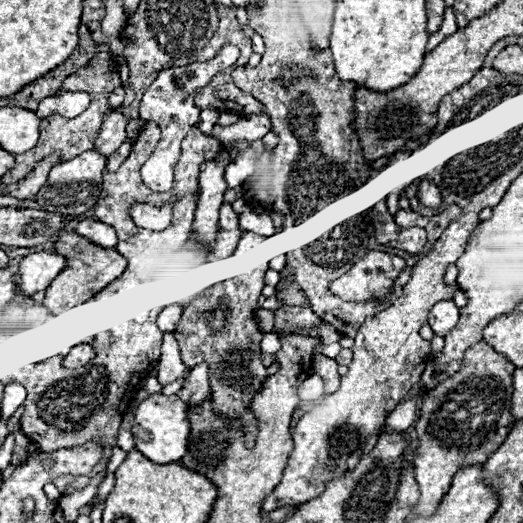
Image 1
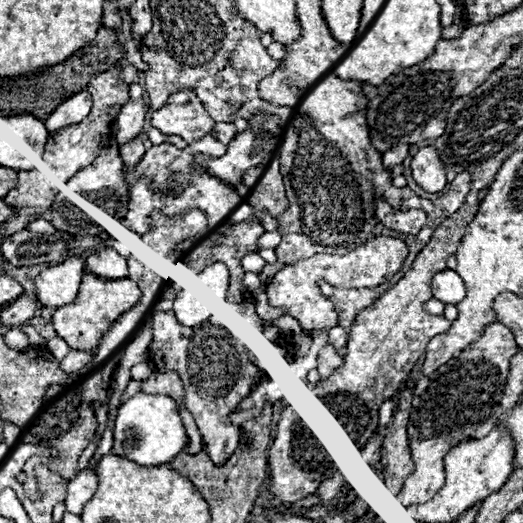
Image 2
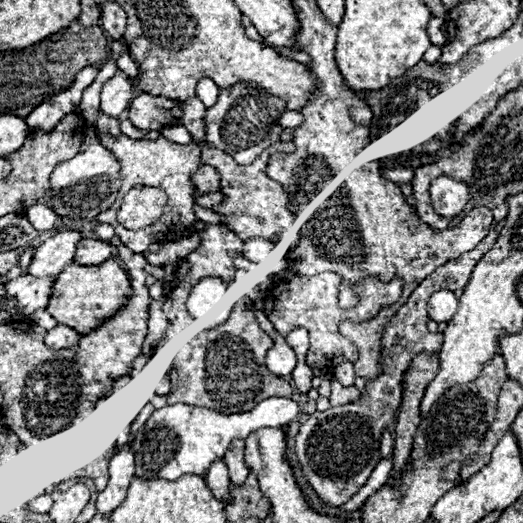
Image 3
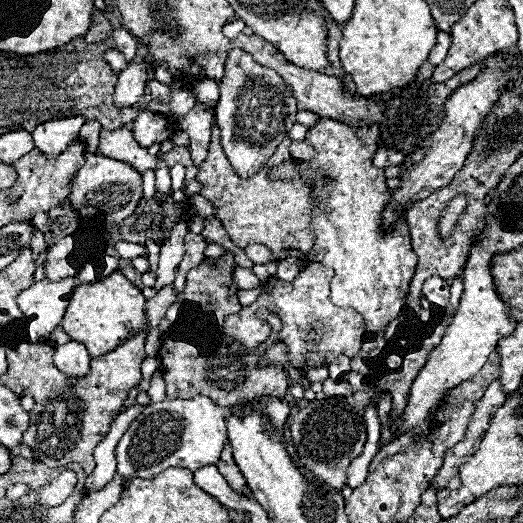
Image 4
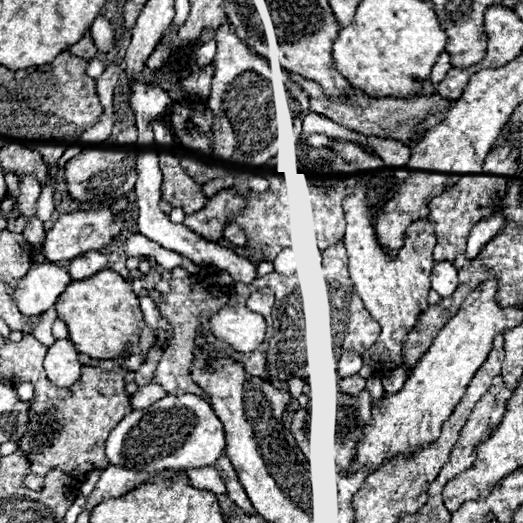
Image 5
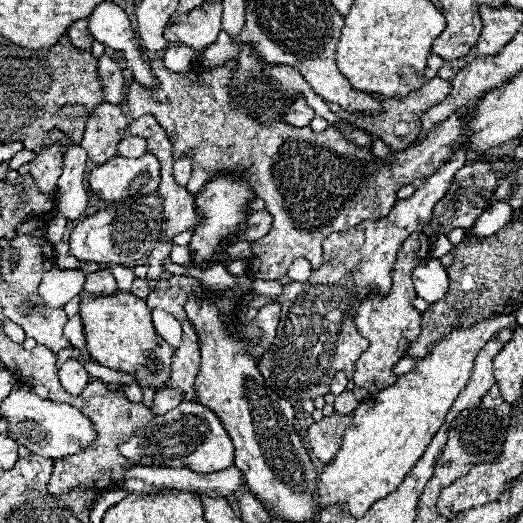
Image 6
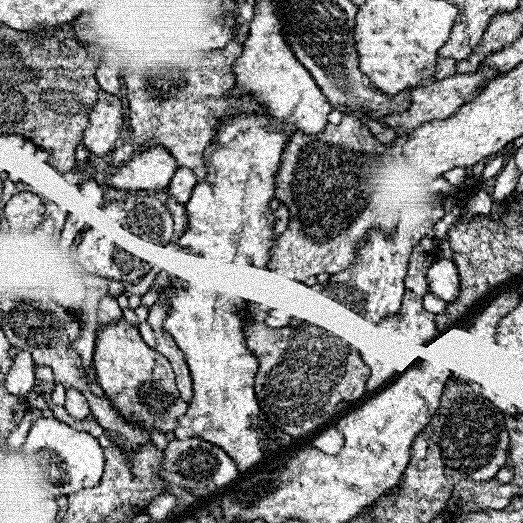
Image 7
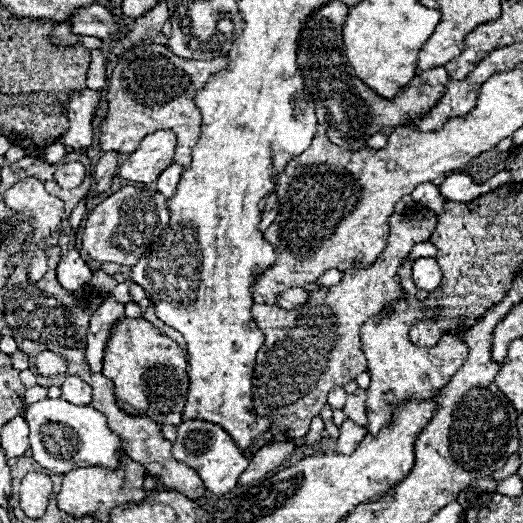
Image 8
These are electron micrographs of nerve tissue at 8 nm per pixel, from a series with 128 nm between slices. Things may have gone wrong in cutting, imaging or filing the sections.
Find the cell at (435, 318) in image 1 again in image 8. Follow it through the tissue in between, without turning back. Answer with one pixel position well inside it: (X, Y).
(427, 275)

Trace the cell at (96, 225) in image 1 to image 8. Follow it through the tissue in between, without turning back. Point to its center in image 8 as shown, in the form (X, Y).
(100, 329)

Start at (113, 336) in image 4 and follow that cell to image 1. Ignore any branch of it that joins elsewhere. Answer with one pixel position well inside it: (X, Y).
(90, 268)

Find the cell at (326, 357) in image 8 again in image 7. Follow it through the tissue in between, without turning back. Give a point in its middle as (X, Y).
(308, 367)

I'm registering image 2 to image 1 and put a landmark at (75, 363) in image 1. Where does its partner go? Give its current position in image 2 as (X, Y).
(73, 365)

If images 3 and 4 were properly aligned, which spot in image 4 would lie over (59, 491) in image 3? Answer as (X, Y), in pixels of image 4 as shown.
(47, 475)

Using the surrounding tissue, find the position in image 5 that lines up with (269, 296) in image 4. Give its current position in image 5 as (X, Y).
(259, 287)

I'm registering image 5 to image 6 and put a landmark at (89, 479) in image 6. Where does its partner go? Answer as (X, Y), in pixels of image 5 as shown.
(76, 478)

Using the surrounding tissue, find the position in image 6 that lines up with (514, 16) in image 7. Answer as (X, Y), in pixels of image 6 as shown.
(502, 18)

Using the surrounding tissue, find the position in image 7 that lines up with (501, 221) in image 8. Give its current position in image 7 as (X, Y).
(509, 220)

